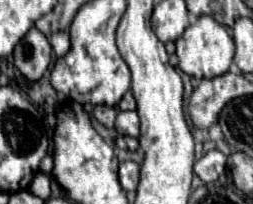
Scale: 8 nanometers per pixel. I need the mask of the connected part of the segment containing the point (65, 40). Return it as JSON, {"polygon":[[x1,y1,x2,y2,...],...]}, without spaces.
{"polygon":[[65,31,65,33,55,33,55,35,49,39,49,43,53,45,55,55,57,55,57,57,63,57,63,55,69,51,69,33,67,33,67,31]]}

